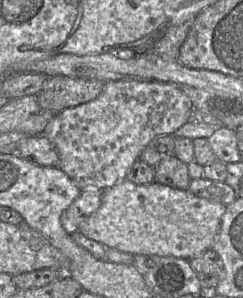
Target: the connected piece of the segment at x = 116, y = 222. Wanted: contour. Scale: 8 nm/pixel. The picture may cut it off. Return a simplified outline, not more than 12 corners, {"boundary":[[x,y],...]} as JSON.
{"boundary":[[157,182],[102,190],[78,230],[133,255],[190,260],[226,207]]}

